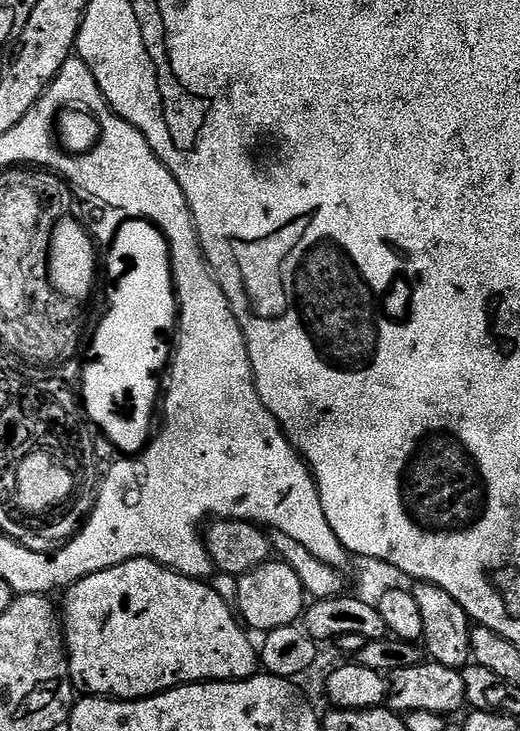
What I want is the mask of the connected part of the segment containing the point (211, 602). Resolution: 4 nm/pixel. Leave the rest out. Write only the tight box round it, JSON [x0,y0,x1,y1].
[62,558,258,700]

